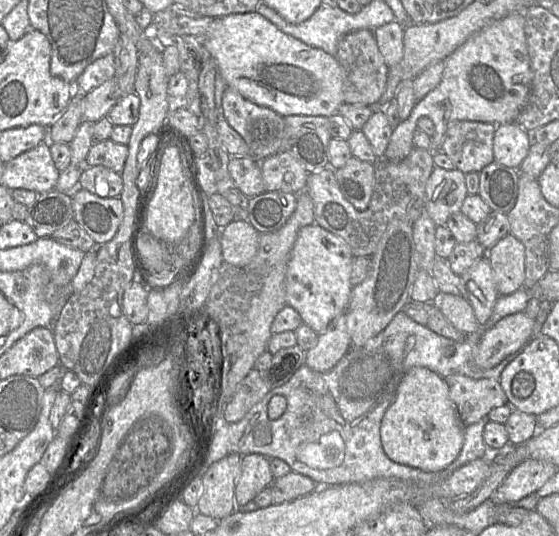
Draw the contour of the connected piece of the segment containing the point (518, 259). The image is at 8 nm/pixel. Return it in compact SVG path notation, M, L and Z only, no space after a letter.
M511 233L498 240L488 251L499 295L508 295L524 287L525 247Z

